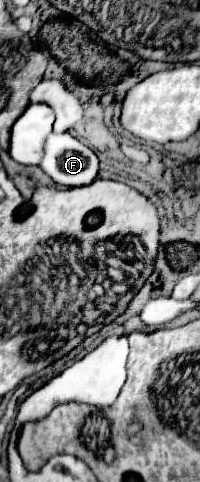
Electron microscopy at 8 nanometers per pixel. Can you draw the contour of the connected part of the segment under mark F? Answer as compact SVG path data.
M50 134L44 142L44 156L38 168L62 186L86 186L98 174L96 154L78 138L64 134Z

